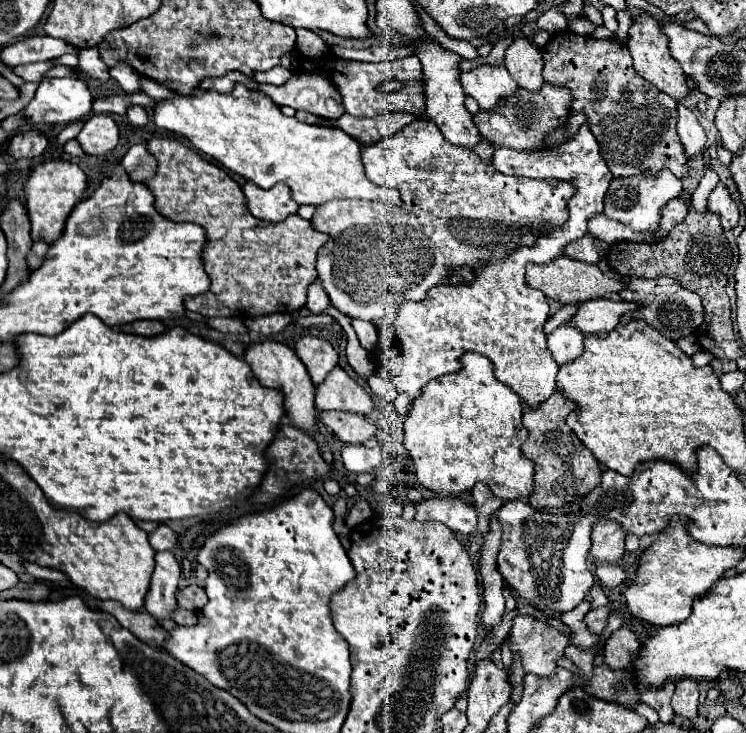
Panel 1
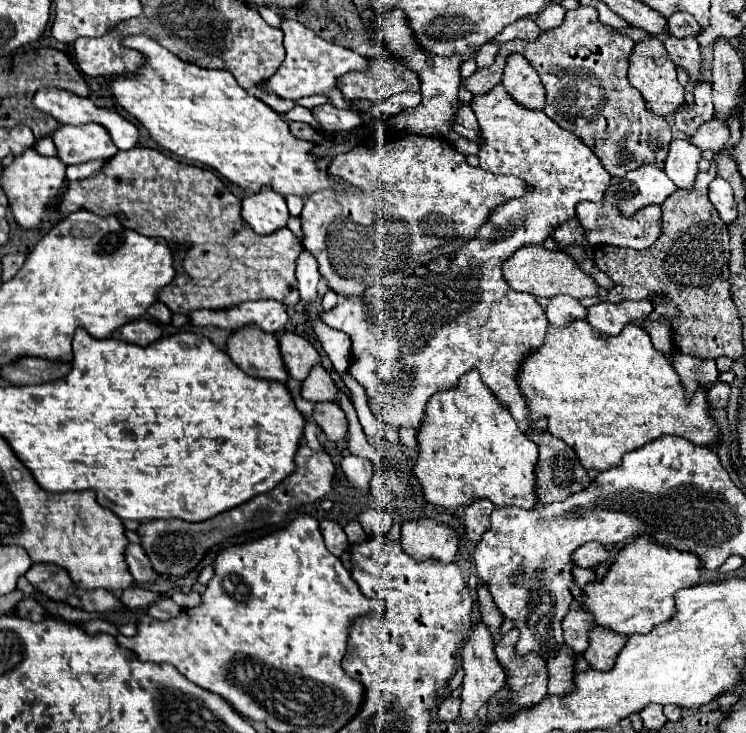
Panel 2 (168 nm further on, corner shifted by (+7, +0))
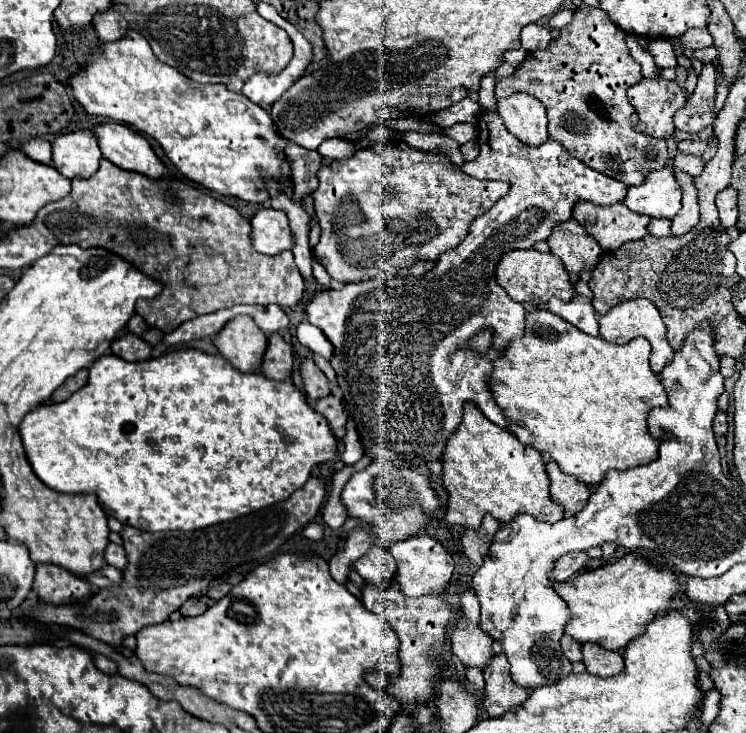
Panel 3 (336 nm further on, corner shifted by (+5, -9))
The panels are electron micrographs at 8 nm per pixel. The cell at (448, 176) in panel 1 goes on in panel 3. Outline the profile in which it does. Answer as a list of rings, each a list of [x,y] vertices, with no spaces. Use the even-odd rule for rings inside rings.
[[[381,143],[357,151],[353,157],[333,161],[317,171],[319,187],[313,193],[315,213],[321,225],[321,239],[315,255],[331,279],[339,283],[355,283],[355,239],[387,239],[387,277],[407,271],[415,261],[437,261],[441,253],[457,247],[471,225],[483,211],[491,209],[509,187],[503,181],[481,181],[465,175],[441,153],[427,153],[407,143]]]

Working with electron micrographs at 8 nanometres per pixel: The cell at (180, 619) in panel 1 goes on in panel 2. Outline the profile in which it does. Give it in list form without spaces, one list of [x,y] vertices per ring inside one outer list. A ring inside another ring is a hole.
[[[169,598],[151,604],[149,610],[147,610],[149,616],[153,616],[153,618],[159,616],[159,620],[171,620],[171,618],[175,618],[179,612],[181,612],[181,608],[179,608],[173,600],[169,600]]]

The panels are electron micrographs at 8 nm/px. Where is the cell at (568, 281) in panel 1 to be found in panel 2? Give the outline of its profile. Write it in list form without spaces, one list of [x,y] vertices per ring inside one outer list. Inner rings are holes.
[[[523,246],[519,248],[511,258],[503,262],[503,274],[509,282],[509,286],[517,292],[529,292],[535,298],[545,296],[557,296],[567,294],[573,298],[585,298],[585,296],[597,296],[597,282],[579,268],[579,264],[565,252],[559,250],[547,250],[543,246]]]

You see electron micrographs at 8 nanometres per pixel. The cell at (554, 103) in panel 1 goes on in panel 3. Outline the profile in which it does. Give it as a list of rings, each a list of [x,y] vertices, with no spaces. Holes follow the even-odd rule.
[[[459,123],[459,125],[453,125],[453,127],[445,129],[445,133],[447,133],[447,137],[455,139],[459,145],[477,139],[477,127],[475,127],[473,123]]]

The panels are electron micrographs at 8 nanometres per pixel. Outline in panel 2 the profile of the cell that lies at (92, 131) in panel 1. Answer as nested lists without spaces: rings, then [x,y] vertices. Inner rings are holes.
[[[95,122],[83,126],[59,126],[53,134],[59,158],[71,166],[99,158],[111,158],[119,152],[109,132]]]

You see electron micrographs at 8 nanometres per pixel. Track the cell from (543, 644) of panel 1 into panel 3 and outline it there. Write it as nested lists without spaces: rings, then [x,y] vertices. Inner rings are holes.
[[[503,653],[495,655],[491,663],[483,669],[485,677],[485,697],[483,697],[483,707],[489,713],[489,717],[505,715],[513,711],[517,705],[525,703],[529,697],[529,689],[515,687],[509,675],[509,663]]]

